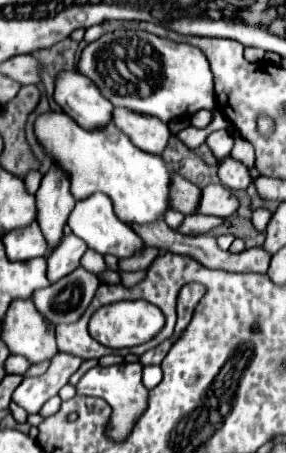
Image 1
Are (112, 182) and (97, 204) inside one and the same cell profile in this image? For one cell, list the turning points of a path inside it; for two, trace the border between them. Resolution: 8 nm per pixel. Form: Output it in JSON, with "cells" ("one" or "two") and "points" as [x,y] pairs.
{"cells":"two","points":[[76,201],[84,200],[96,193],[106,194],[113,201],[115,214],[121,219],[121,222],[131,225]]}

